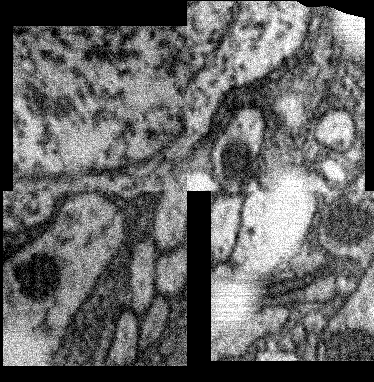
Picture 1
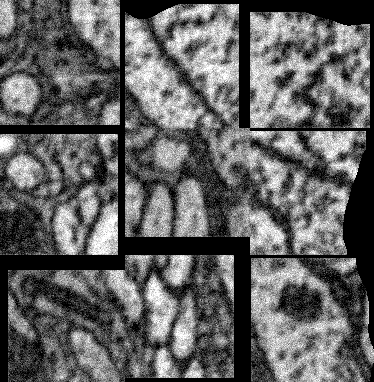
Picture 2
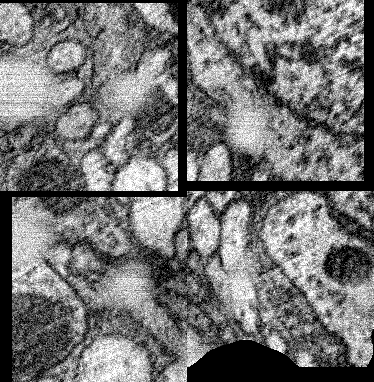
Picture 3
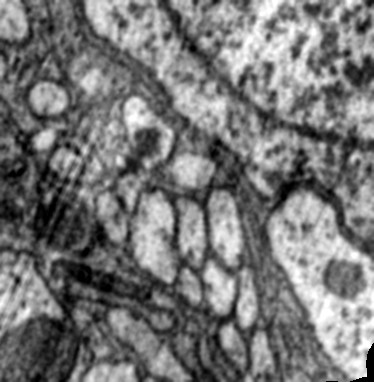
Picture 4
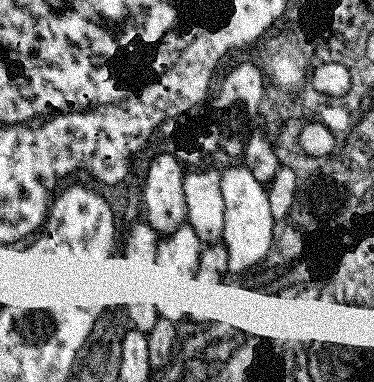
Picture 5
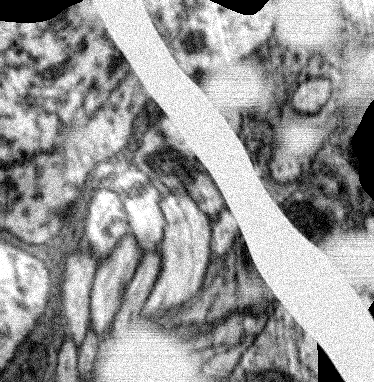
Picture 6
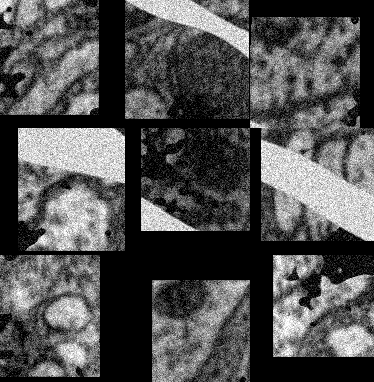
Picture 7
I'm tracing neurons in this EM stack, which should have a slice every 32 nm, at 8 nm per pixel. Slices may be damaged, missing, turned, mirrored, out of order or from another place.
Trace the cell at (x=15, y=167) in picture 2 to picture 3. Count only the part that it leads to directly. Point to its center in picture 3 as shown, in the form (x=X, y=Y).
(x=73, y=123)

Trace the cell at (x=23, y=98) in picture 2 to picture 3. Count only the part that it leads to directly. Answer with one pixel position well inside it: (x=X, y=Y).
(x=64, y=57)

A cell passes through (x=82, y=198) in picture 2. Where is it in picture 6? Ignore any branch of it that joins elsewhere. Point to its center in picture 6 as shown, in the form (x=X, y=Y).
(x=208, y=196)

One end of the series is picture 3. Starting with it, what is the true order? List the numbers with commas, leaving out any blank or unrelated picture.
3, 6, 5, 1, 7, 4, 2

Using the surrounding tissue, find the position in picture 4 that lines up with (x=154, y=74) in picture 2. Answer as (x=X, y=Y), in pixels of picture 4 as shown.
(x=174, y=57)

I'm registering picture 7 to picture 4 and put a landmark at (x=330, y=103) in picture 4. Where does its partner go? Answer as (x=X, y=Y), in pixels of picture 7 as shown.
(x=308, y=65)

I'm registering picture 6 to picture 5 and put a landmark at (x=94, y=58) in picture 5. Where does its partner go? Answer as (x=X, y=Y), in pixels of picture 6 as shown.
(x=39, y=105)

